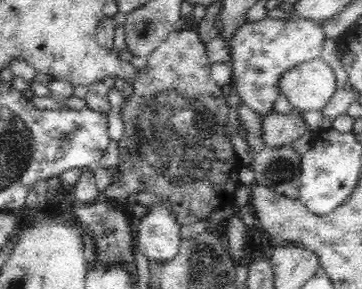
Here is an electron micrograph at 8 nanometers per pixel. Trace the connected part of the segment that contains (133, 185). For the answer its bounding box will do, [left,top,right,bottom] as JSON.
[99,26,244,224]

